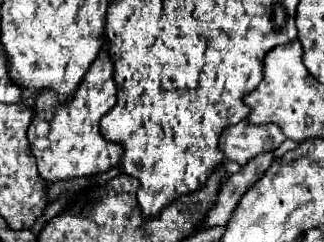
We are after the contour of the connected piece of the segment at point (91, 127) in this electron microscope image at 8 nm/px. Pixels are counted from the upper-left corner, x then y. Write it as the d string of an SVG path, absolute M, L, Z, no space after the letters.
M106 45L100 55L88 69L80 87L74 93L70 103L58 105L58 97L50 91L42 91L36 101L36 115L28 127L30 151L38 161L38 171L44 181L68 181L74 177L88 177L96 173L104 173L118 165L122 147L106 141L100 135L98 123L102 115L106 115L116 103L116 83L112 79L112 61L106 53Z

